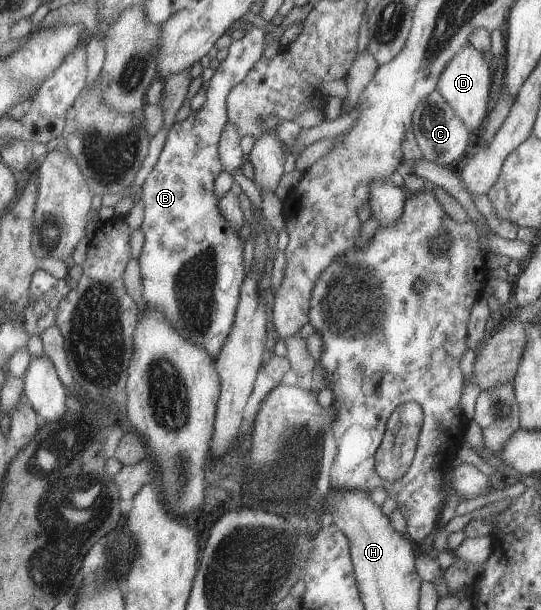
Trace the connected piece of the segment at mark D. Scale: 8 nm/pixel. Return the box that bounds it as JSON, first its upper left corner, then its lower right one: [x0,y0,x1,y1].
[435,44,491,137]

